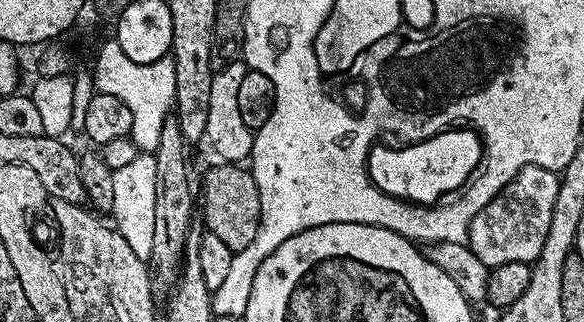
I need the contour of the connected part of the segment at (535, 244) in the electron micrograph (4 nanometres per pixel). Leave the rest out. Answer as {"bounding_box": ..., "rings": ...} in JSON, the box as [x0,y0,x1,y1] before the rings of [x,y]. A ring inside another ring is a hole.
{"bounding_box":[467,166,560,267],"rings":[[[527,166],[517,172],[516,177],[508,182],[474,216],[468,226],[467,245],[488,267],[514,264],[515,262],[535,262],[546,244],[546,232],[550,232],[550,216],[554,216],[554,202],[558,200],[560,179],[557,171],[541,166]]]}

